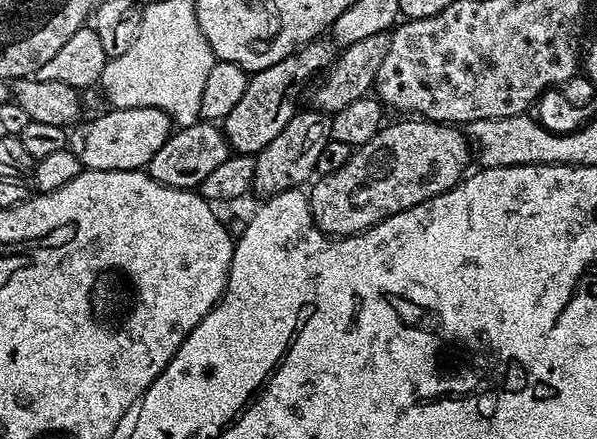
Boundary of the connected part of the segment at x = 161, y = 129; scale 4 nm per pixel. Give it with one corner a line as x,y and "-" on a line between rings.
112,108
101,116
96,116
84,128
84,136
80,132
72,132
70,147
75,156
79,156
81,165
88,170
118,170
119,172
134,172
147,169
150,158
162,150
174,131
172,119
157,108

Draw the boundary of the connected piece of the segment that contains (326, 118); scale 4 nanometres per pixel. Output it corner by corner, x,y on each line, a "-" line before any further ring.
297,111
296,115
290,118
290,122
286,122
282,134
278,134
278,138
270,142
270,146
256,153
252,192
260,195
260,198
275,196
276,193
285,192
291,188
303,189
313,179
312,171
315,170
324,147
330,144
332,117
326,112
307,111

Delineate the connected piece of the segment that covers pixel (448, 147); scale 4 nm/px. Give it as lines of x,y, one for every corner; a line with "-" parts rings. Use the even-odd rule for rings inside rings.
400,118
397,124
385,123
370,142
351,153
352,157
341,168
333,170
329,176
317,179
311,185
308,205
312,207
312,217
316,225
328,233
329,237
354,236
382,222
387,216
404,212
410,206
418,206
460,183
465,175
468,160
470,164
470,141
459,127
438,124
423,118

